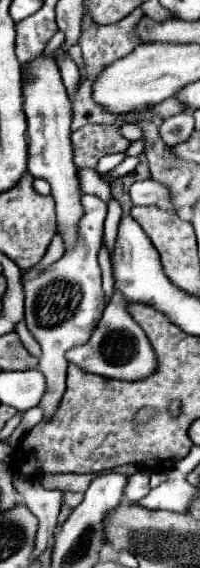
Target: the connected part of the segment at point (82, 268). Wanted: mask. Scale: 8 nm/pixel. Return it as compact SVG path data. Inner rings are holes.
M85 195L83 209L85 215L79 223L77 243L73 243L73 247L69 247L69 251L65 251L57 263L49 265L43 275L21 281L25 293L25 325L43 349L39 369L47 377L47 393L41 399L45 419L55 413L65 391L65 351L89 341L91 331L99 323L105 309L105 293L101 289L101 267L97 255L101 249L107 205L99 197Z

